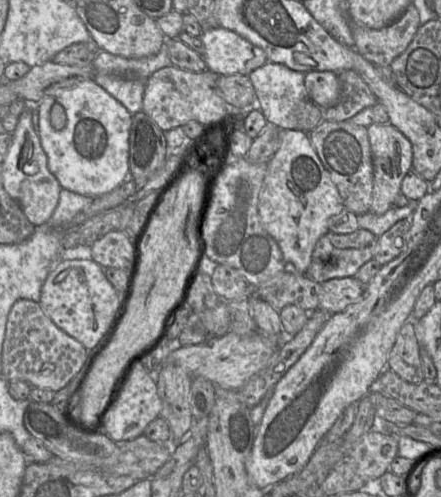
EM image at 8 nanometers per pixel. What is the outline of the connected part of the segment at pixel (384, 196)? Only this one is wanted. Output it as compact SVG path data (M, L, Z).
M372 123L367 127L372 152L374 185L370 211L382 215L393 207L395 199L401 193L401 184L412 169L413 150L411 142L392 124Z

